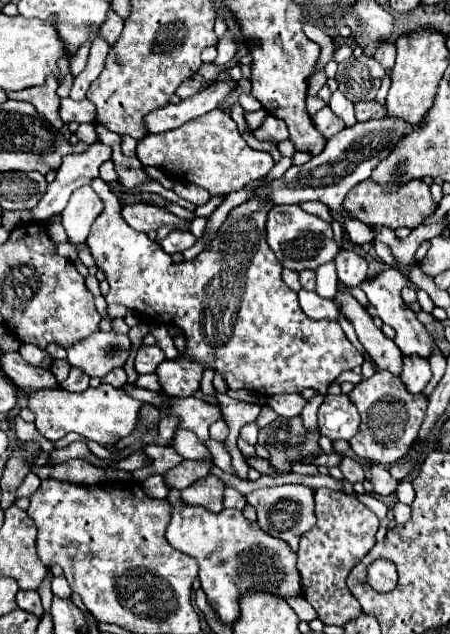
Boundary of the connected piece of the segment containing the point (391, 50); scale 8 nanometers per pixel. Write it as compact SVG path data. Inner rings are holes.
M394 42L388 44L380 44L380 48L376 48L376 56L374 56L386 70L394 66L394 58L396 58L396 48Z

